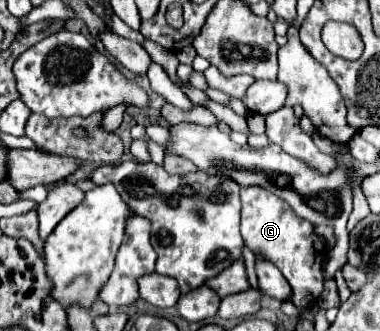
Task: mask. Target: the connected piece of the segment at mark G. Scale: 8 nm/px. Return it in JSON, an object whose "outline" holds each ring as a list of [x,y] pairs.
{"outline":[[[242,187],[240,189],[242,201],[242,239],[254,251],[262,253],[270,259],[292,288],[291,301],[296,307],[310,307],[318,301],[324,291],[324,277],[322,277],[322,263],[326,255],[324,243],[316,237],[314,225],[306,223],[294,211],[290,211],[288,203],[278,199],[274,193],[262,187]]]}

